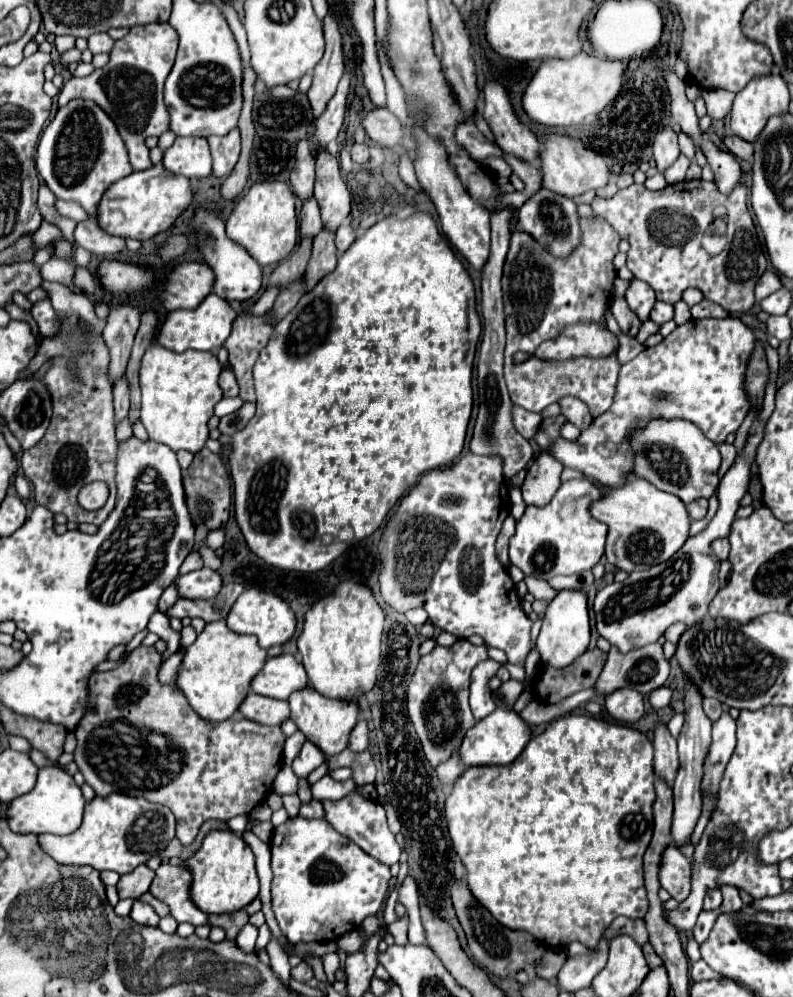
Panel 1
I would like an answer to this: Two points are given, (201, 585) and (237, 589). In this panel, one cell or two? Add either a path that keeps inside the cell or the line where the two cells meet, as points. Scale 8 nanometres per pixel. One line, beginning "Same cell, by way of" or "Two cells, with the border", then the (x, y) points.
Two cells, with the border (179, 597), (184, 597), (192, 600), (207, 600), (210, 598), (215, 598), (219, 594), (219, 589), (222, 589), (223, 585)

